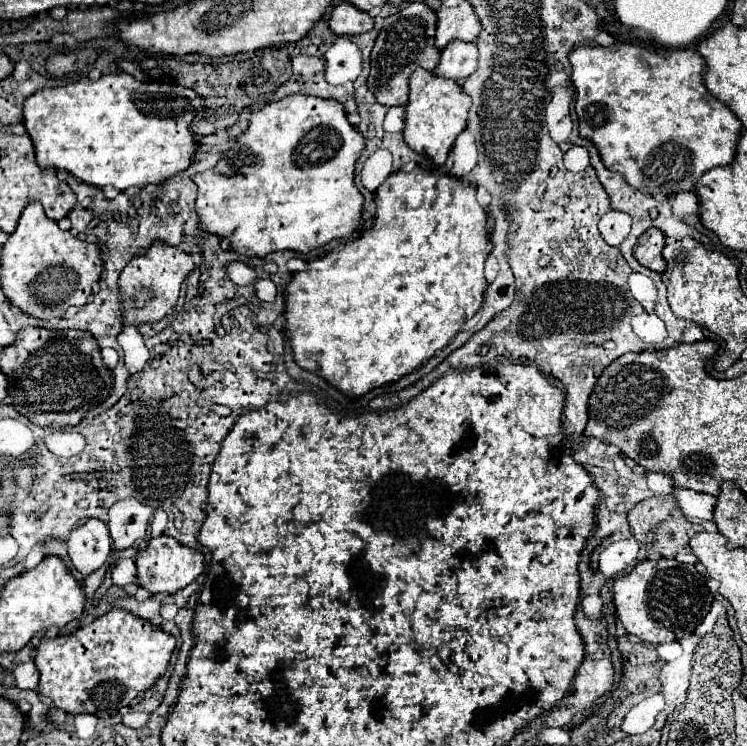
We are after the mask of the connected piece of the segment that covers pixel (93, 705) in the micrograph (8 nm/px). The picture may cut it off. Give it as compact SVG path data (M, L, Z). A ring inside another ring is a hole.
M113 609L71 635L41 639L33 659L41 675L37 691L71 715L111 713L113 709L129 707L141 691L149 689L165 673L173 649L173 635L125 609Z

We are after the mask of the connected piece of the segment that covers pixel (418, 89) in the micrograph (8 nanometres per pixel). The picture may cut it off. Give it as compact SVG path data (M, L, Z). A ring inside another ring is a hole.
M417 67L409 77L409 103L405 105L405 141L421 155L429 155L437 165L443 165L447 153L457 139L457 135L467 125L467 111L471 107L469 95L463 93L463 87L457 81L435 75Z

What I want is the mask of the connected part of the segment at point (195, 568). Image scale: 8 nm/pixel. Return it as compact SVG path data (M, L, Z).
M159 535L159 537L151 537L147 547L139 551L139 555L135 557L135 565L137 565L137 583L147 589L149 593L165 593L165 595L173 595L179 589L187 587L189 583L193 583L199 573L203 571L203 553L197 549L189 549L183 547L181 543L177 543L173 537L169 535Z

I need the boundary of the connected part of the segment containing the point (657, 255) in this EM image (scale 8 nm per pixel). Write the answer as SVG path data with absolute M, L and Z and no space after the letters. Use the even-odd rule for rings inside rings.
M649 229L641 235L641 239L637 241L635 247L635 259L645 265L647 269L653 269L657 273L665 271L665 259L661 255L665 247L665 235L659 229Z

